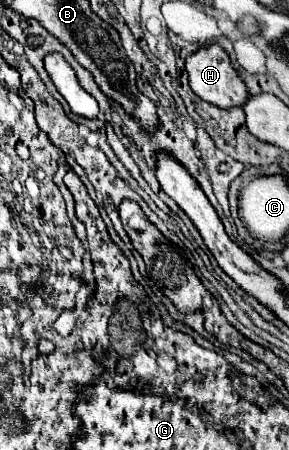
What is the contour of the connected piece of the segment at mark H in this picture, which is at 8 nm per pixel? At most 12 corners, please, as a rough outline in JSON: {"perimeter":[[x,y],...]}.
{"perimeter":[[212,43],[186,57],[190,89],[230,109],[250,97],[228,53]]}

